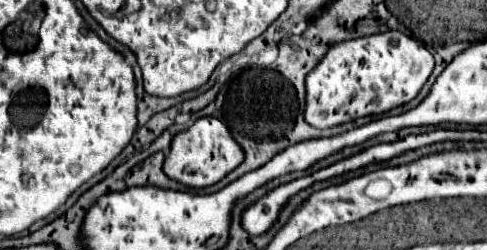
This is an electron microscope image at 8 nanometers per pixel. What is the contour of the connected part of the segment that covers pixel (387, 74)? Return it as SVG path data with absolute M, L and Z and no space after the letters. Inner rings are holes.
M399 30L335 44L307 76L305 120L323 130L361 116L385 114L413 100L431 76L433 66L431 52Z

